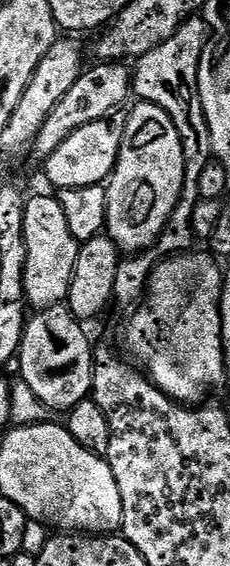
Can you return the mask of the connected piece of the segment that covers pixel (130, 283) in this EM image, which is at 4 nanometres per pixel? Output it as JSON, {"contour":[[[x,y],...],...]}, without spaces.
{"contour":[[[200,17],[185,19],[180,25],[180,29],[176,29],[176,33],[172,33],[172,37],[168,37],[168,41],[156,45],[154,49],[144,53],[133,64],[133,94],[138,95],[137,98],[141,102],[156,105],[160,109],[164,109],[164,113],[168,113],[168,117],[172,117],[172,125],[176,125],[176,133],[180,133],[186,172],[184,173],[182,195],[178,198],[174,212],[170,214],[170,220],[166,223],[166,228],[161,235],[158,236],[158,240],[154,242],[153,248],[131,254],[119,262],[118,276],[114,286],[115,300],[134,298],[137,300],[147,290],[150,273],[158,266],[160,257],[169,257],[191,246],[190,226],[194,223],[194,210],[200,206],[198,198],[200,172],[204,169],[204,165],[212,162],[208,121],[204,117],[204,109],[198,92],[198,66],[207,34],[204,19]]]}

